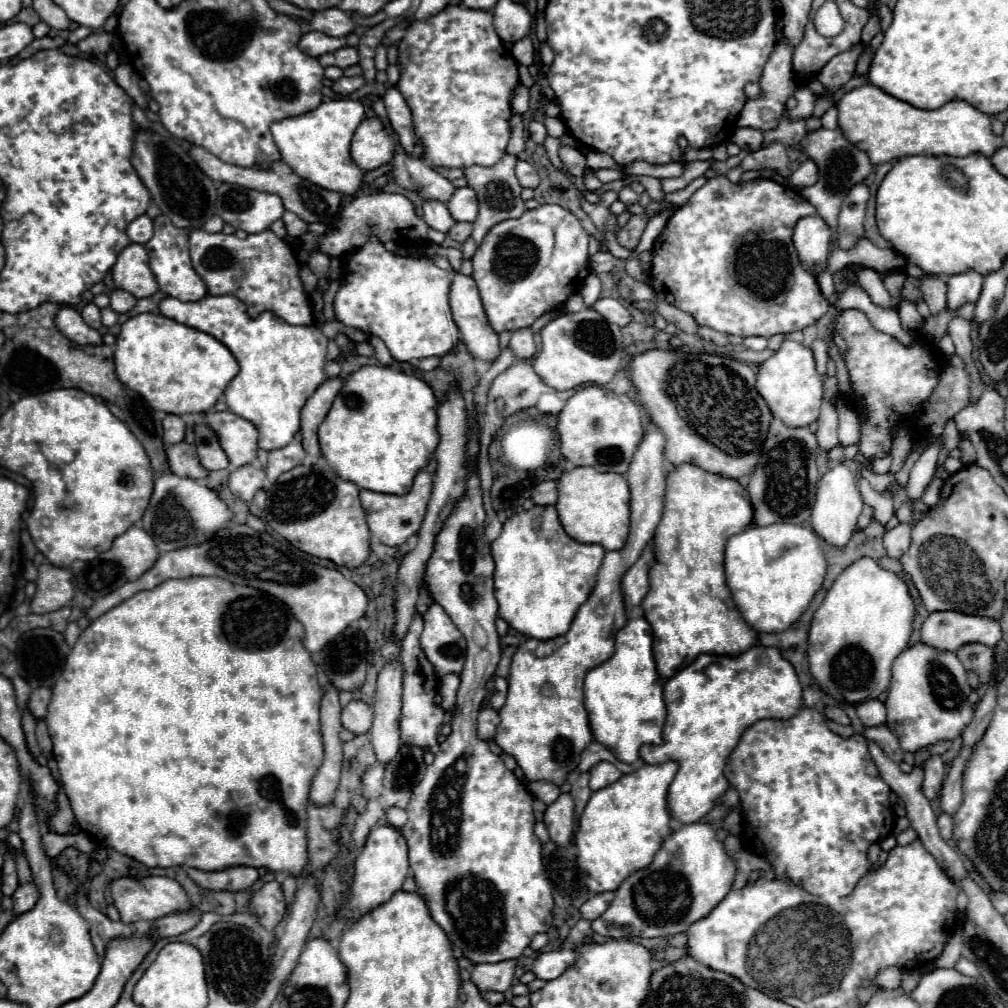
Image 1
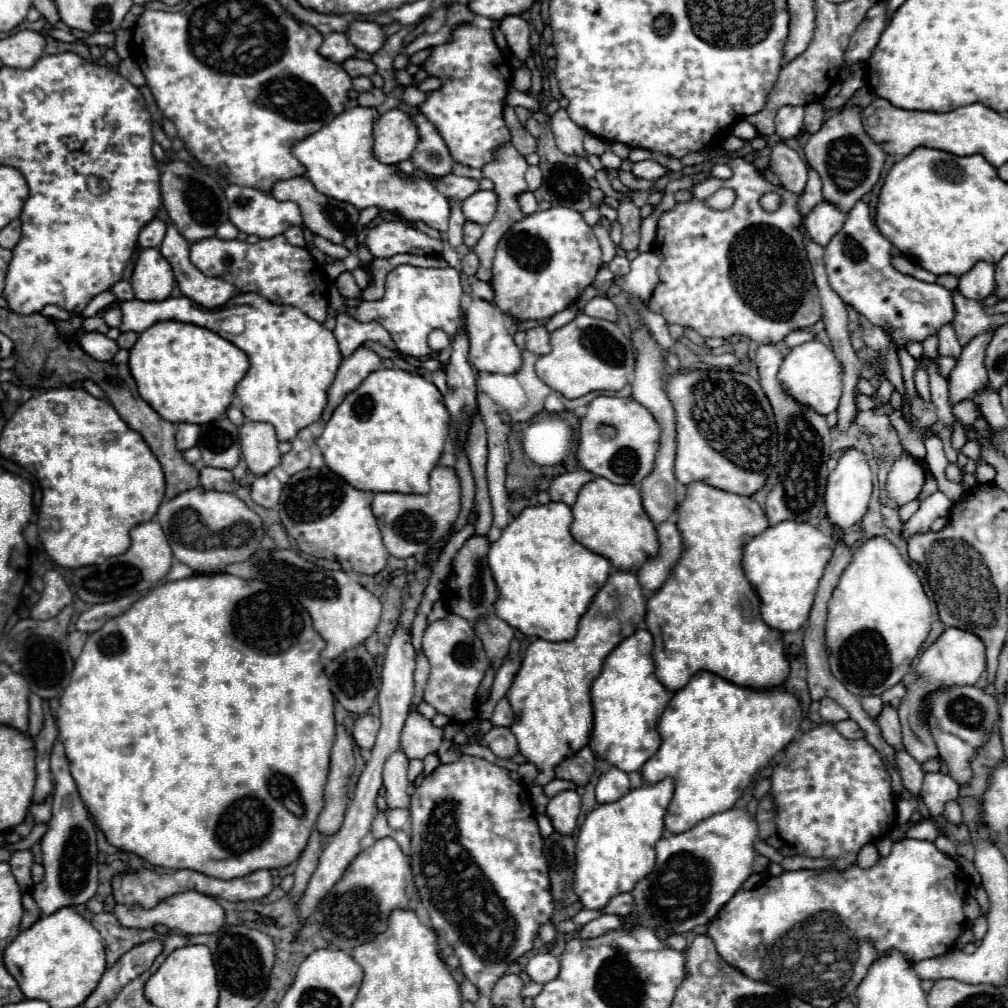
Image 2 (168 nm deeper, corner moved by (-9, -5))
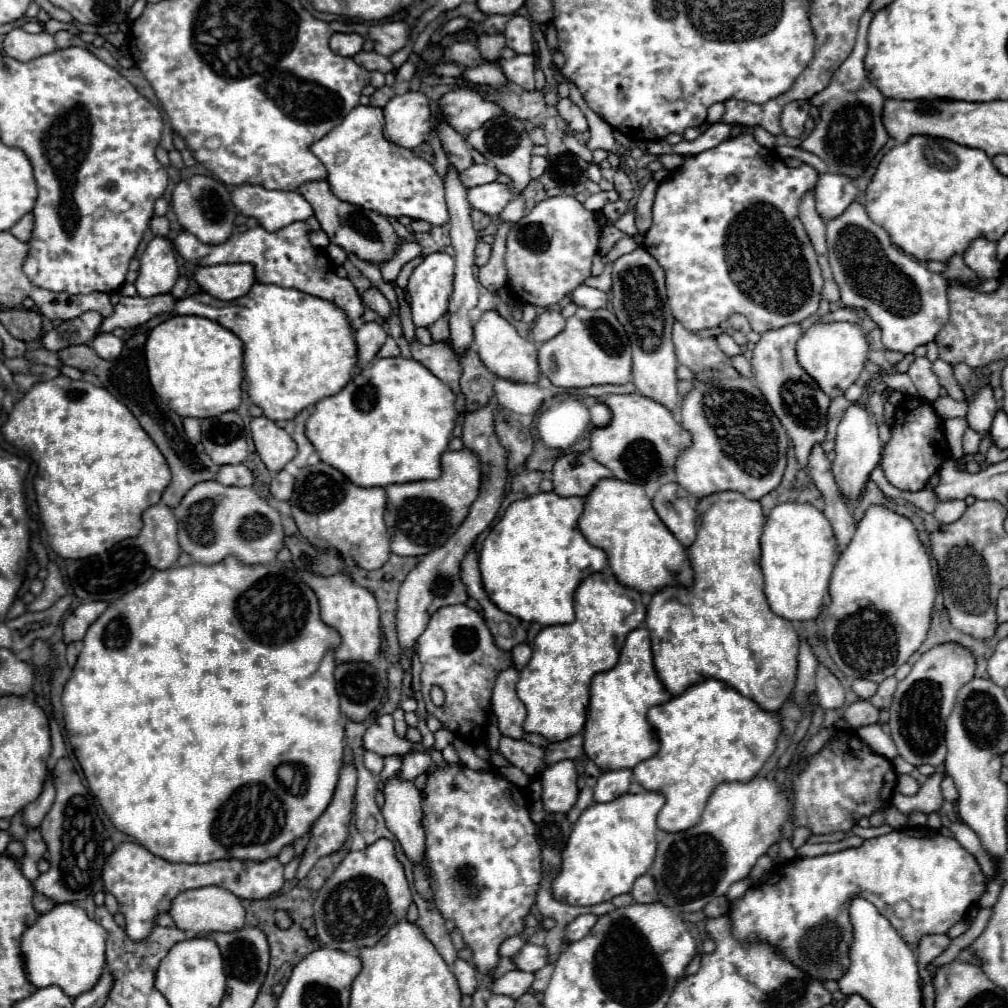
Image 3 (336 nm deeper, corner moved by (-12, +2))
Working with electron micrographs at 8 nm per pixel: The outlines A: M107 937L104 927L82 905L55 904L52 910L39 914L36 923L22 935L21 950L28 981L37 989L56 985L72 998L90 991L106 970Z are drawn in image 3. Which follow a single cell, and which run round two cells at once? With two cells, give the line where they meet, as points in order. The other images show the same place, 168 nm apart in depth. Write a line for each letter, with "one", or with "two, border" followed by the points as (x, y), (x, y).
A: one

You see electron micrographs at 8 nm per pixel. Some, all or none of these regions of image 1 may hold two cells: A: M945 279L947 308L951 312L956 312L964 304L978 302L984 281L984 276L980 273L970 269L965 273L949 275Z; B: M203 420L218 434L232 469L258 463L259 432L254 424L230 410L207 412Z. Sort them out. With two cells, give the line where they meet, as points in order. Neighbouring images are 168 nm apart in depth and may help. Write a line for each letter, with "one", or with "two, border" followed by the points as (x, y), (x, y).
A: one
B: one

